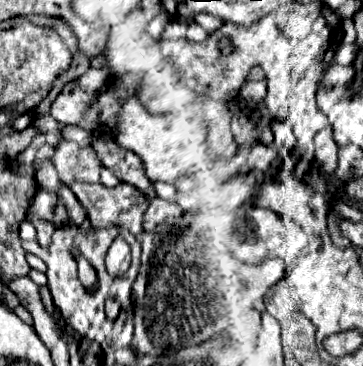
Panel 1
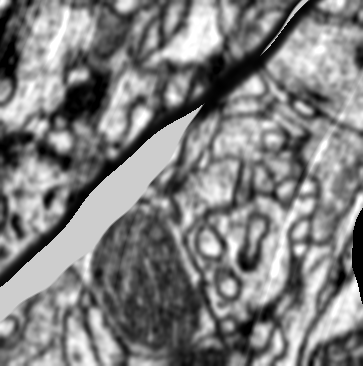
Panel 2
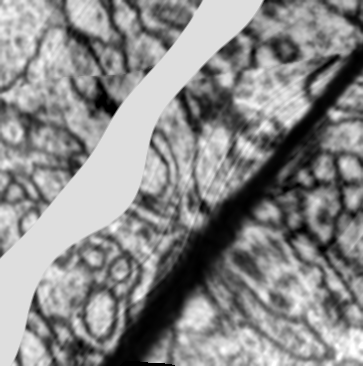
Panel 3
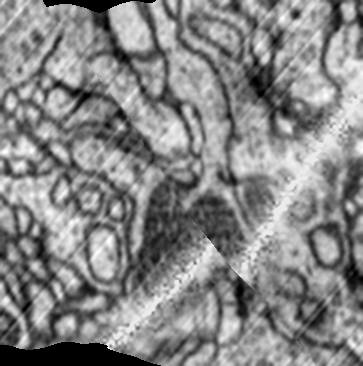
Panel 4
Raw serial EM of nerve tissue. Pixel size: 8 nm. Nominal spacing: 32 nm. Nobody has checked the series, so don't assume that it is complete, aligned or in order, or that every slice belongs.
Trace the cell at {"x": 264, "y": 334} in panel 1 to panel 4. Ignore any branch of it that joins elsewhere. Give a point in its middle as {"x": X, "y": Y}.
{"x": 231, "y": 315}

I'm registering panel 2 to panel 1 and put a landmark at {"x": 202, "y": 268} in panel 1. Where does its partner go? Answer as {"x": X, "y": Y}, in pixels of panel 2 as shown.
{"x": 127, "y": 267}

